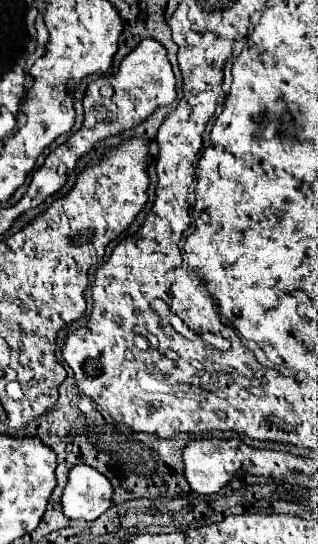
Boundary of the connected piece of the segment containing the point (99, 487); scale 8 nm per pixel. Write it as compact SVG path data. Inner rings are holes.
M72 467L60 503L68 519L94 521L112 505L112 485L94 467Z

